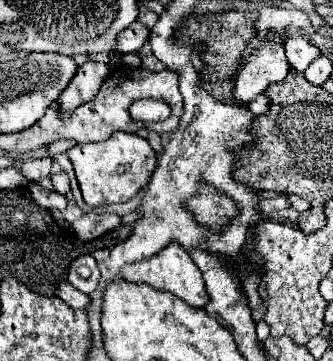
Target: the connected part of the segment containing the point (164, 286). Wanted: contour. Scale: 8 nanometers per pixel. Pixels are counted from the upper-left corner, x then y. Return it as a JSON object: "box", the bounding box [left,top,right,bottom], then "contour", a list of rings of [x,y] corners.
{"box":[121,243,207,307],"contour":[[[169,243],[165,249],[161,249],[157,255],[141,261],[141,263],[129,263],[121,269],[123,279],[129,281],[141,281],[147,283],[155,289],[161,291],[169,291],[173,295],[177,295],[179,299],[183,299],[185,303],[189,303],[191,307],[203,307],[207,303],[207,291],[205,291],[205,283],[203,283],[203,275],[201,269],[193,263],[193,259],[187,255],[187,251],[179,245],[179,243]]]}

